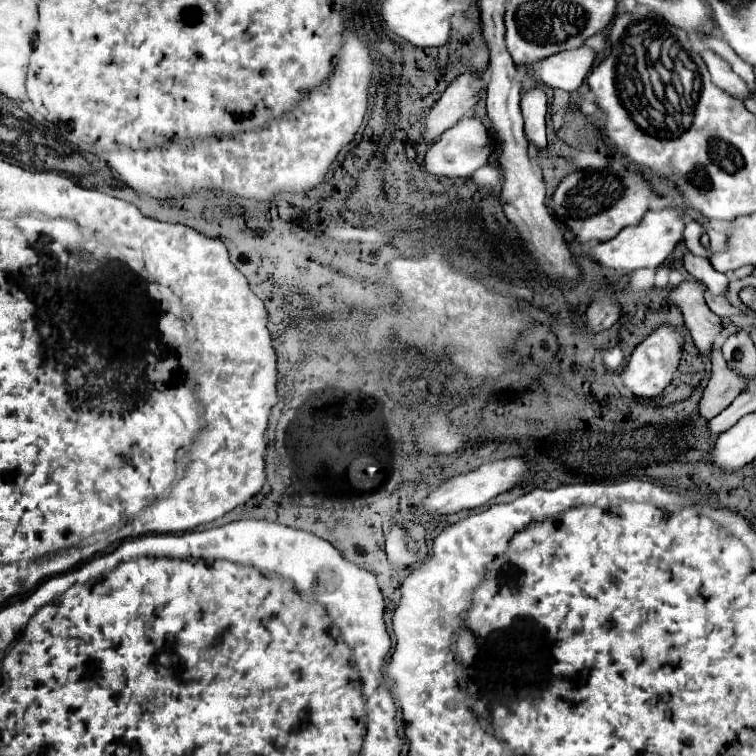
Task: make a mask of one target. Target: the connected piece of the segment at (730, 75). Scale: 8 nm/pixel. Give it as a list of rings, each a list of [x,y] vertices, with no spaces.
[[[709,49],[703,51],[701,57],[703,57],[703,61],[705,61],[705,65],[707,65],[709,73],[711,73],[713,83],[715,83],[719,89],[727,91],[729,95],[735,95],[737,99],[745,99],[745,97],[749,95],[745,81],[743,81],[737,73],[733,73],[731,65],[729,65],[723,57],[719,57],[717,53],[713,53],[713,51],[709,51]]]

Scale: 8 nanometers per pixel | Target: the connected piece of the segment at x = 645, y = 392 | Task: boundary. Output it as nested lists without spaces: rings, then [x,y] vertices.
[[[661,325],[643,343],[639,343],[635,347],[627,367],[619,375],[621,385],[629,387],[629,393],[633,397],[639,397],[639,399],[657,397],[671,383],[671,379],[673,379],[673,375],[677,371],[679,359],[681,359],[681,349],[683,349],[683,339],[677,333],[677,329],[669,327],[669,325]]]

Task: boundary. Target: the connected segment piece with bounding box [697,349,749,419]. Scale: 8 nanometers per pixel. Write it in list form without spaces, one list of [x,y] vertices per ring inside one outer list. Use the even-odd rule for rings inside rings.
[[[716,349],[710,360],[713,363],[713,375],[709,379],[709,385],[703,391],[703,397],[701,397],[705,403],[701,403],[701,409],[697,411],[699,417],[703,417],[703,419],[715,417],[749,385],[747,379],[739,379],[739,375],[735,375],[727,367],[721,350]]]

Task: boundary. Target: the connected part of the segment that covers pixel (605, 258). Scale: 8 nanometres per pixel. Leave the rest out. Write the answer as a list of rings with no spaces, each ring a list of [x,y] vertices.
[[[661,209],[661,211],[647,211],[639,225],[631,225],[619,231],[617,237],[603,241],[591,247],[585,257],[593,259],[601,267],[615,269],[619,273],[631,273],[637,269],[655,269],[659,267],[675,249],[675,245],[683,237],[683,215],[675,209]]]

